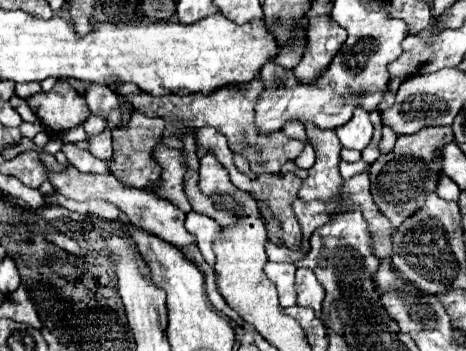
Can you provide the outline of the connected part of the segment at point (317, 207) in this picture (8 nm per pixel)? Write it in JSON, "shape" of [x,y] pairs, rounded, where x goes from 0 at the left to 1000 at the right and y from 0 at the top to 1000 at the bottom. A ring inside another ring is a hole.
{"shape":[[[635,564],[627,575],[627,598],[644,632],[648,650],[648,695],[644,712],[661,718],[665,712],[665,672],[678,650],[687,650],[687,638],[704,632],[704,604],[721,593],[721,581],[695,581],[695,575],[652,575],[644,564]]]}

